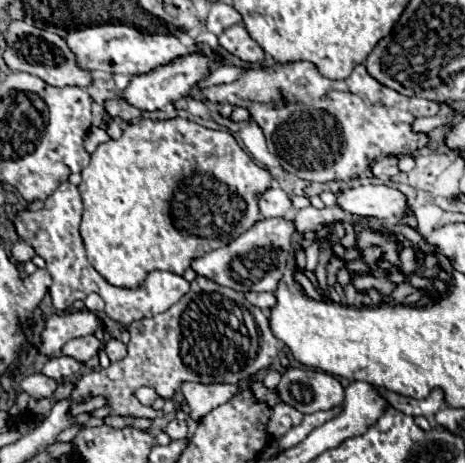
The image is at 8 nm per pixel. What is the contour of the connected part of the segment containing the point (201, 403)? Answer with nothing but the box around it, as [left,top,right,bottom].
[182,383,240,421]

